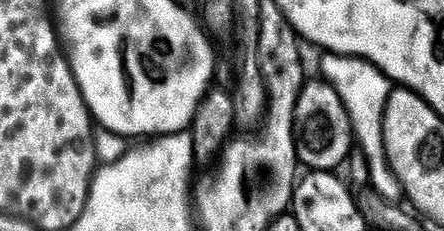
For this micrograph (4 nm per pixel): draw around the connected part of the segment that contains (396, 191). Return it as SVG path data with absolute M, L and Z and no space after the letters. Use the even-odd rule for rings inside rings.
M327 53L322 57L324 58L322 78L334 89L337 97L341 97L341 101L349 113L354 142L357 144L358 150L360 147L364 157L367 158L367 171L371 174L370 190L376 191L385 201L402 204L405 199L403 186L391 172L391 166L387 164L387 156L383 154L381 138L383 111L387 107L387 99L393 90L391 80L388 79L385 72L374 67L368 59L334 53Z

